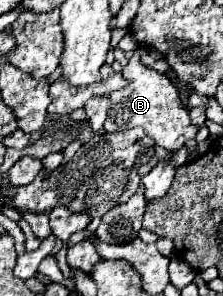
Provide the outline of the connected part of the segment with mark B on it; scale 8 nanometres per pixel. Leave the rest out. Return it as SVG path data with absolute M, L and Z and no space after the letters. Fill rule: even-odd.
M135 49L133 57L129 59L127 67L123 69L123 75L131 81L127 87L111 93L111 107L109 115L105 119L105 131L125 131L131 127L143 127L145 133L163 149L167 151L179 151L185 141L195 139L199 127L195 127L189 119L189 111L183 107L177 89L167 79L167 75L161 75L141 63L139 51Z

